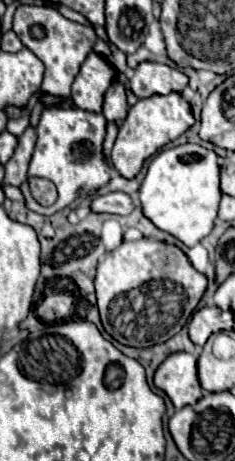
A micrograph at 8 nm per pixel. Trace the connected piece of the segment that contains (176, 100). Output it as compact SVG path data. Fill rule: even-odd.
M177 92L167 94L167 96L149 96L139 100L133 108L129 108L127 118L121 122L119 126L119 134L117 140L113 144L111 150L111 162L117 168L117 172L123 178L135 178L141 168L143 162L153 156L157 150L161 150L165 144L169 144L171 140L179 138L185 130L189 130L193 126L193 112L189 102L185 102Z

